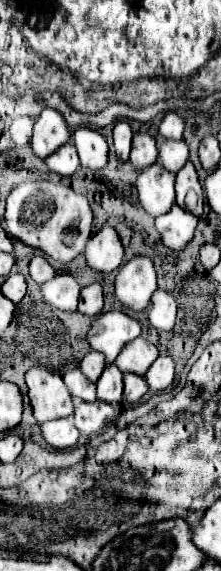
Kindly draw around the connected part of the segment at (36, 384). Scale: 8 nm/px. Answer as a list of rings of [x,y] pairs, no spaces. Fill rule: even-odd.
[[[34,366],[26,372],[26,384],[38,424],[64,418],[74,412],[72,396],[60,374],[54,374],[44,366]]]

